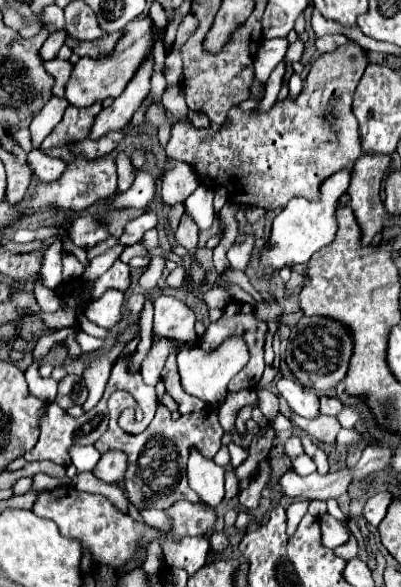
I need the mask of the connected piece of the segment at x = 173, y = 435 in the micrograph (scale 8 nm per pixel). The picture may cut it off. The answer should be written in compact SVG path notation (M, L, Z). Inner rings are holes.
M118 393L110 395L108 411L110 411L108 429L94 443L94 447L100 453L108 451L108 449L122 449L128 455L126 489L128 489L130 503L138 511L142 511L144 507L166 511L168 505L174 505L174 501L182 501L182 499L200 501L200 497L188 485L186 463L188 463L190 449L198 449L208 459L212 459L216 455L216 451L220 449L224 429L220 427L214 409L202 409L198 413L188 413L174 421L170 417L170 411L164 405L160 405L150 427L140 435L130 435L120 429L120 425L118 425L118 417L120 417L118 415Z

